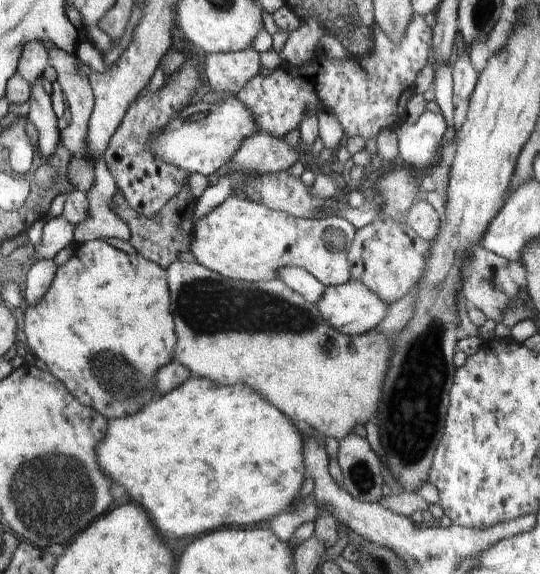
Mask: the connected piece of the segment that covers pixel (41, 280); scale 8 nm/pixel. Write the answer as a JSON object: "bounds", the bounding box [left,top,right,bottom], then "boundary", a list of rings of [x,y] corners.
{"bounds":[24,258,57,304],"boundary":[[[54,258],[38,259],[32,264],[26,274],[26,290],[24,290],[24,298],[28,304],[34,304],[48,292],[57,268]]]}

